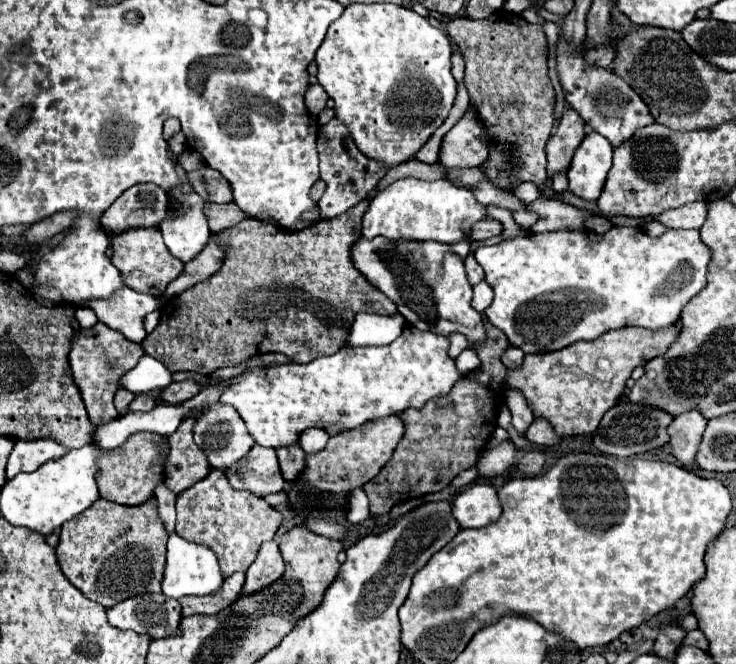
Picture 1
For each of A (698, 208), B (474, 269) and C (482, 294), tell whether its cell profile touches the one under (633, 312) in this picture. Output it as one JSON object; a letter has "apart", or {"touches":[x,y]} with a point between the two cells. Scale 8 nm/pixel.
{"A":{"touches":[683,229]},"B":{"touches":[480,265]},"C":{"touches":[493,294]}}

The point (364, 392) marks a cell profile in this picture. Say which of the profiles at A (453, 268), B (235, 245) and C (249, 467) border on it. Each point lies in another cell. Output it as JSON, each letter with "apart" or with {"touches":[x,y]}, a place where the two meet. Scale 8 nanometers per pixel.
{"A":{"touches":[426,330]},"B":{"touches":[318,357]},"C":{"touches":[265,446]}}

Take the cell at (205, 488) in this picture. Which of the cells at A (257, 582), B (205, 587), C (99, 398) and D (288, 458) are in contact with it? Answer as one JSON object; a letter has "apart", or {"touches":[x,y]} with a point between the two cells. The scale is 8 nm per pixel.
{"A":{"touches":[258,552]},"B":{"touches":[203,546]},"C":"apart","D":"apart"}

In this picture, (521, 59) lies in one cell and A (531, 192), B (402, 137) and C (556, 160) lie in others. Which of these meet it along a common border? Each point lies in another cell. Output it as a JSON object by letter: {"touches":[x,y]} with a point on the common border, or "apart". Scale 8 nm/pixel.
{"A":{"touches":[529,182]},"B":{"touches":[449,38]},"C":{"touches":[546,154]}}

